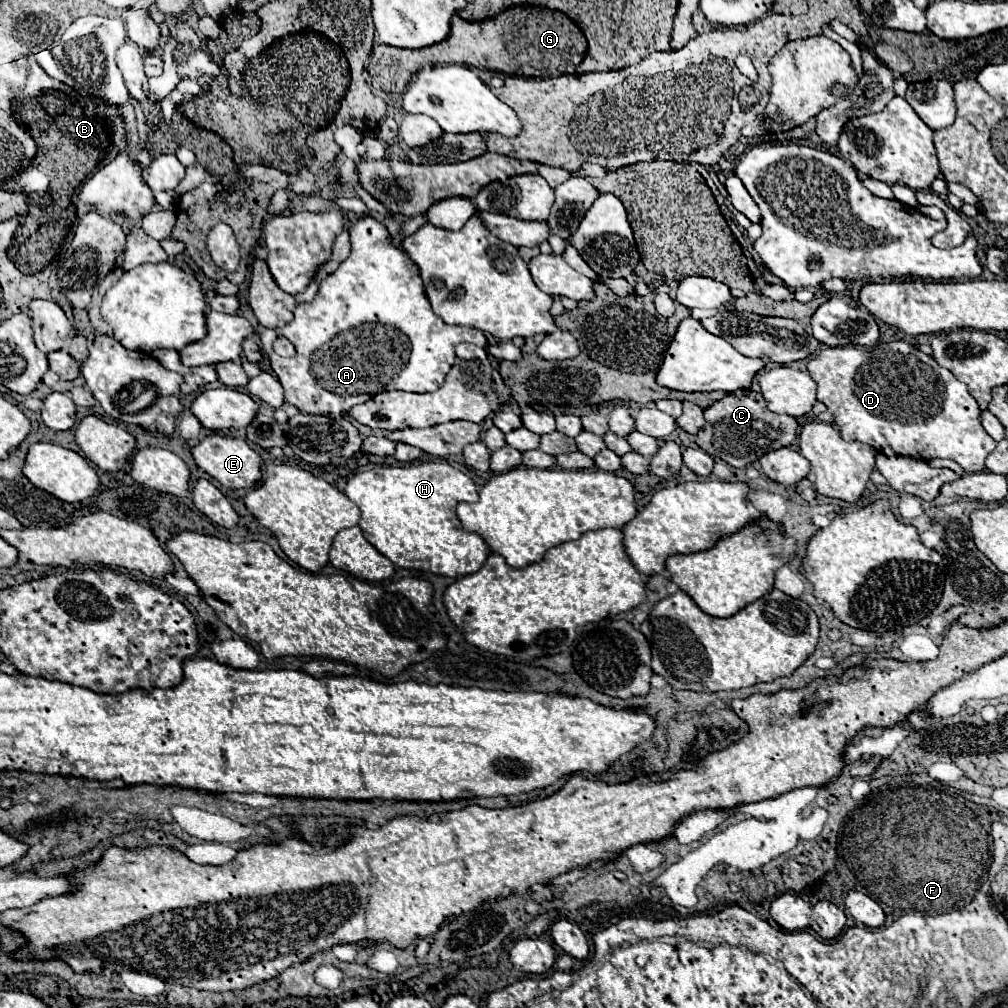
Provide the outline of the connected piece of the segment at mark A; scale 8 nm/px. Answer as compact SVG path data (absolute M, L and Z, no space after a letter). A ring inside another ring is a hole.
M364 216L350 230L350 244L350 256L334 274L320 282L316 298L308 304L298 304L294 310L294 320L282 330L264 330L260 334L262 350L284 388L284 400L304 414L340 416L342 412L350 412L352 406L362 404L370 396L384 390L434 392L444 384L450 368L454 366L454 348L458 342L472 342L488 348L484 332L476 328L446 326L442 318L432 312L418 266L414 266L404 250L390 244L390 234L380 220L374 216ZM280 334L296 346L294 358L280 358L272 350L272 342Z

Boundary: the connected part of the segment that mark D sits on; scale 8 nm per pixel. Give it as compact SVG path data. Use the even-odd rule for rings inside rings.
M894 340L872 348L844 346L822 348L808 362L808 374L818 384L818 400L834 414L836 426L844 440L856 440L876 448L886 456L910 456L920 460L952 458L966 472L986 470L986 458L998 444L980 424L980 406L970 396L968 386L942 368L932 356L922 354L916 346Z

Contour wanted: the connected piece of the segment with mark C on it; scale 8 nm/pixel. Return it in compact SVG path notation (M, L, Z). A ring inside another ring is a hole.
M736 390L726 394L722 400L714 402L704 410L706 424L696 434L696 444L710 456L720 458L734 468L744 468L748 462L756 462L764 454L792 446L798 432L798 420L788 414L776 414L766 408L766 400L760 392Z

